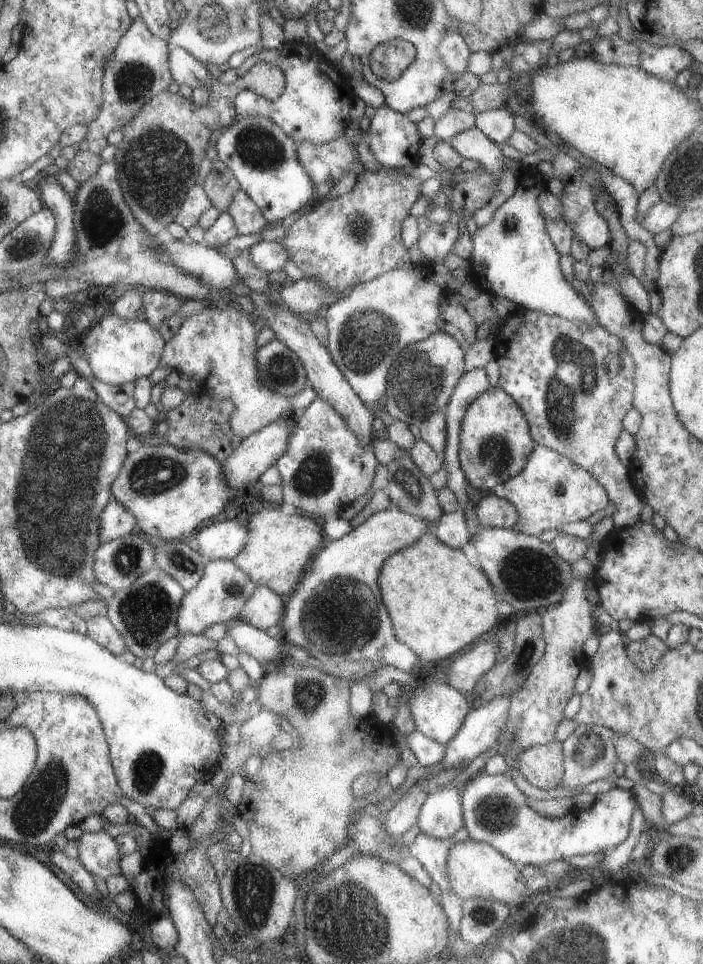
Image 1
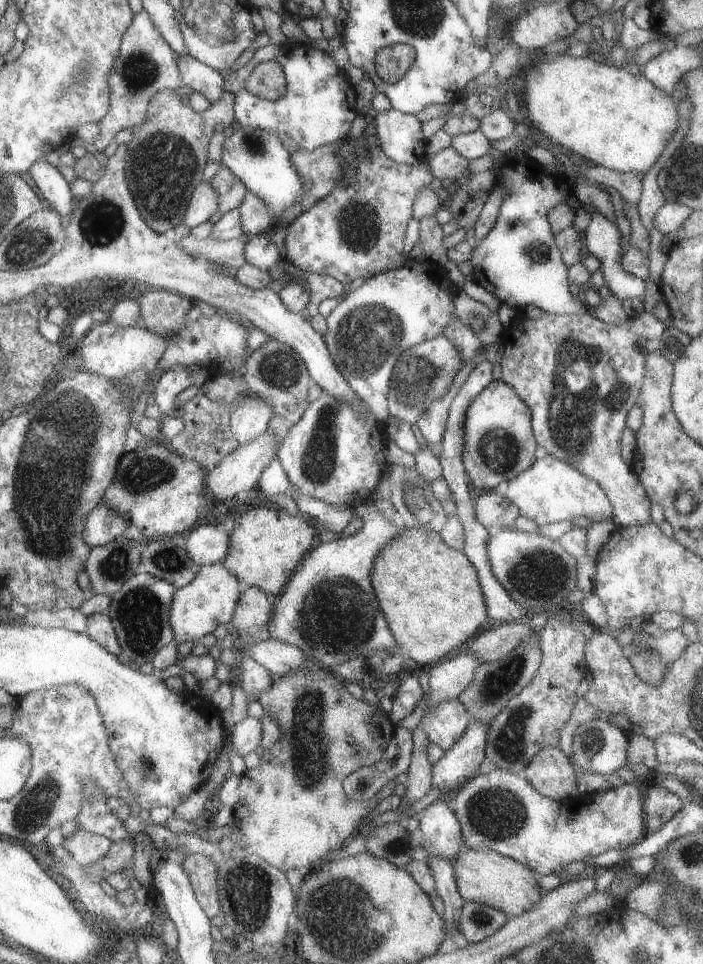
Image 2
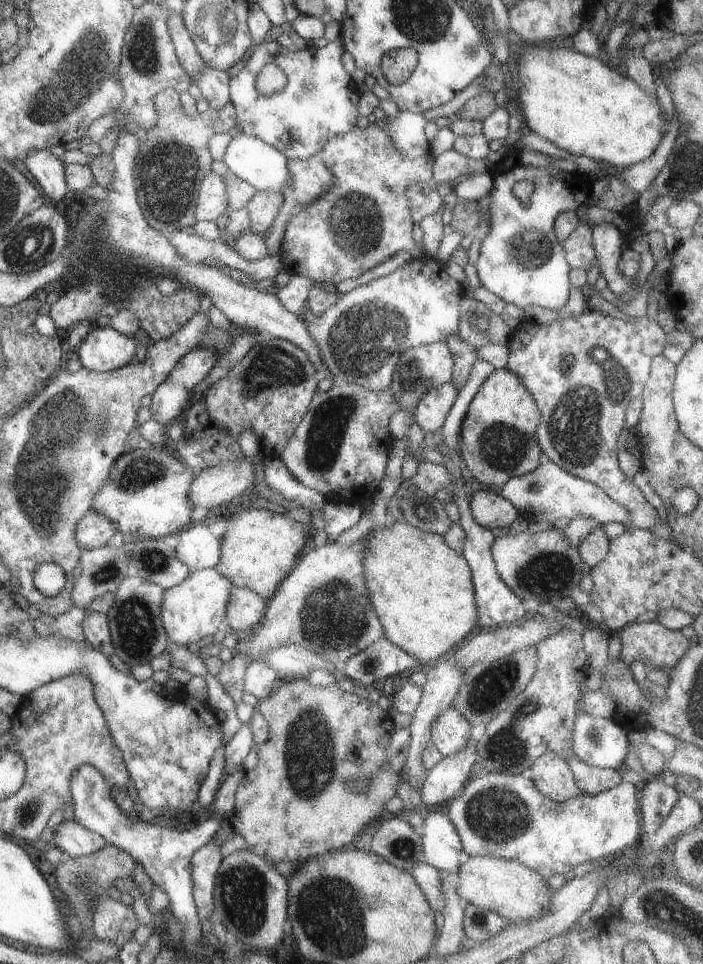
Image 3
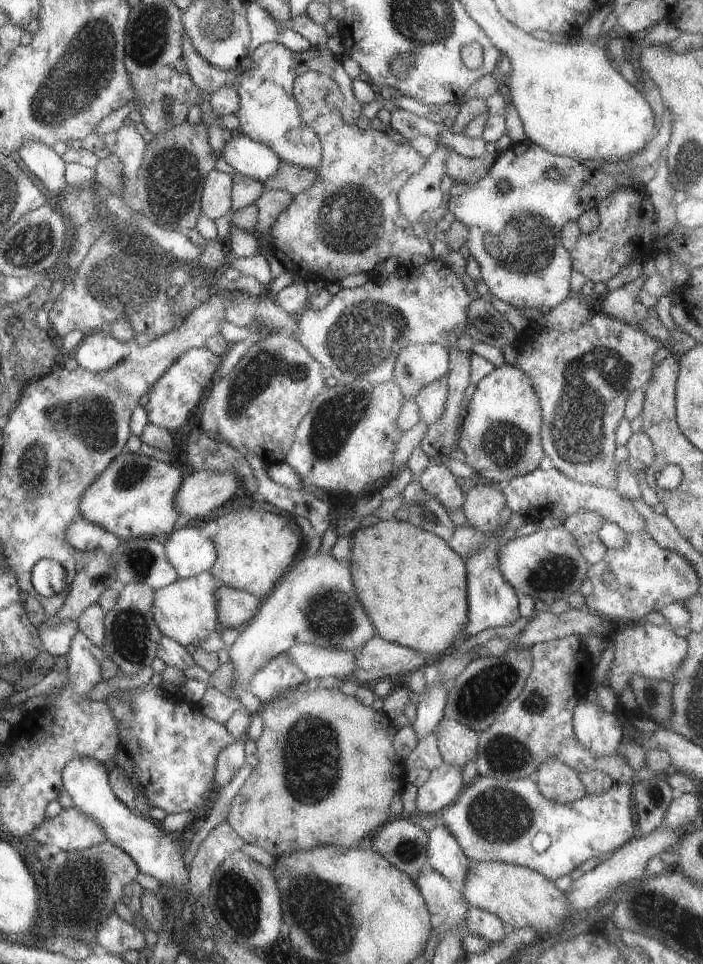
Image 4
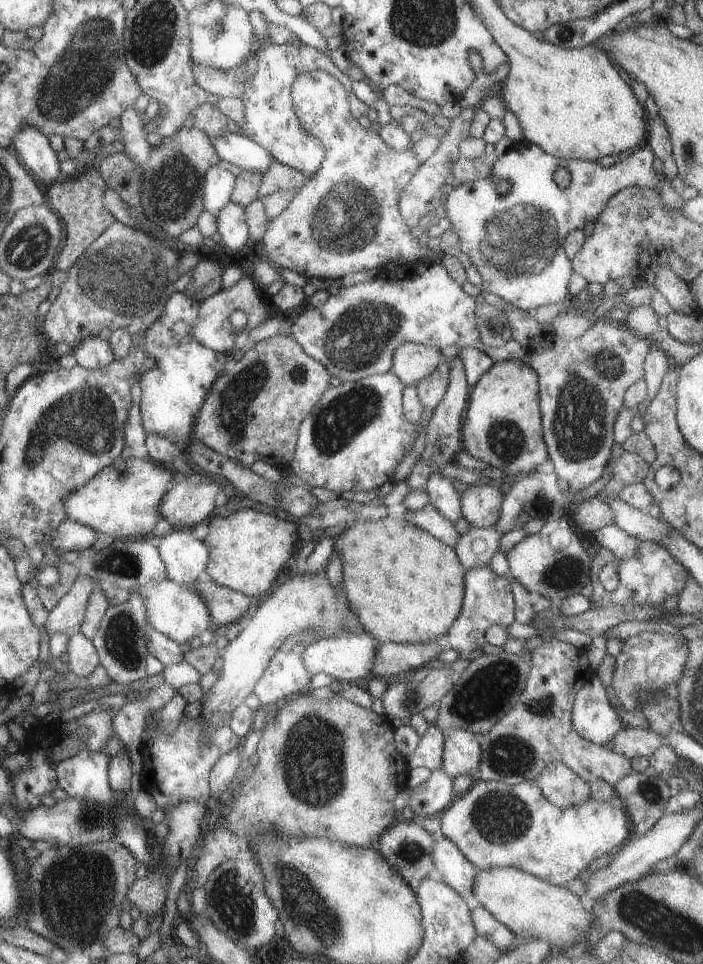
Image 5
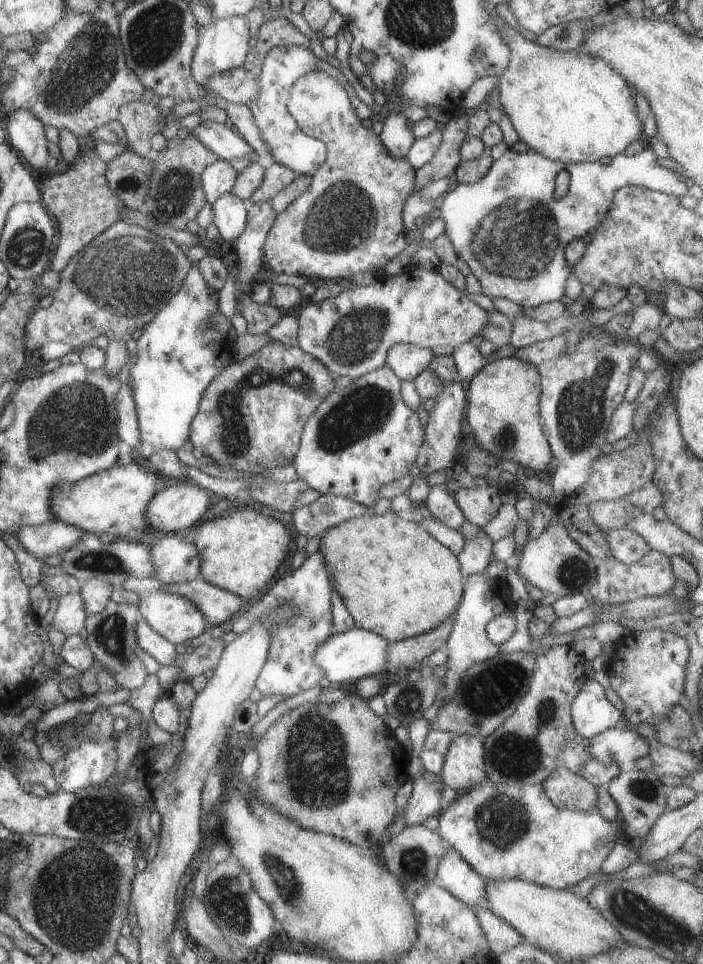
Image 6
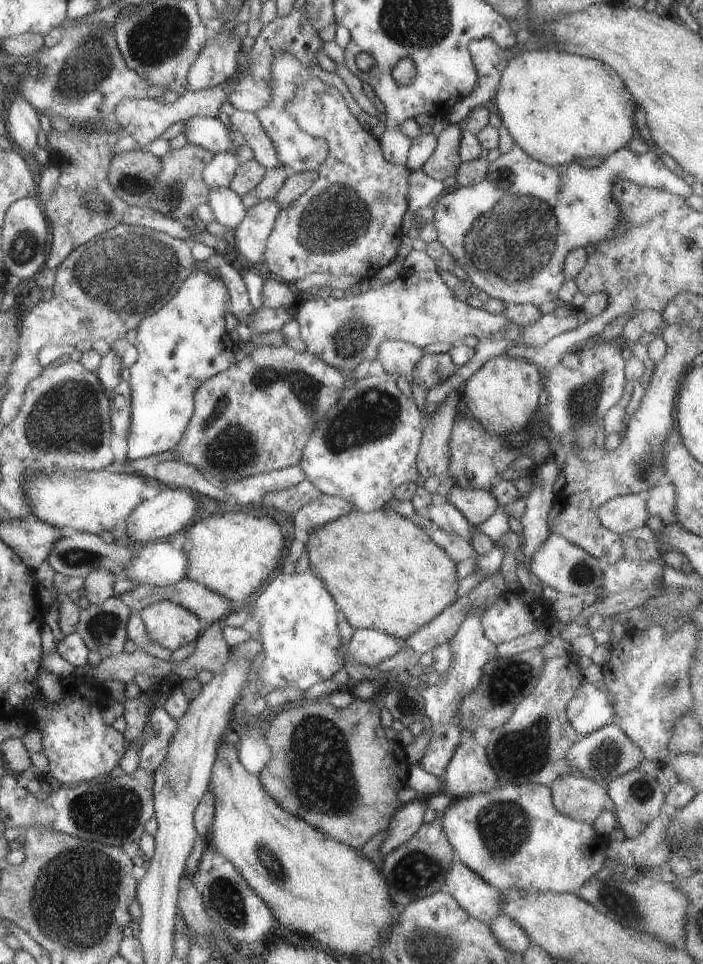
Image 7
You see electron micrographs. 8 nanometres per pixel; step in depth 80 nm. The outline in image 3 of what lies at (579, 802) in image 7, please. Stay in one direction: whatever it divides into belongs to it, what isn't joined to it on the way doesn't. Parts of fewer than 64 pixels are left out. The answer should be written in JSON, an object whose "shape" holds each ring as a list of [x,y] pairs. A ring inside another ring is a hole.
{"shape":[[[545,752],[524,772],[545,798],[560,803],[581,794],[562,754]]]}

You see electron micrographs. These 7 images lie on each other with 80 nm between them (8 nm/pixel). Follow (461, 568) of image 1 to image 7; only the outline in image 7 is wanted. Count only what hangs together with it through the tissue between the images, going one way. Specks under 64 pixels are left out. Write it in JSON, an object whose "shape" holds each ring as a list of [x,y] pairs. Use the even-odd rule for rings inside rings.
{"shape":[[[391,508],[375,511],[351,510],[307,534],[304,542],[309,570],[323,580],[335,607],[353,629],[377,630],[393,638],[405,639],[431,622],[441,610],[455,602],[457,589],[456,563],[429,539],[418,521],[401,517]]]}

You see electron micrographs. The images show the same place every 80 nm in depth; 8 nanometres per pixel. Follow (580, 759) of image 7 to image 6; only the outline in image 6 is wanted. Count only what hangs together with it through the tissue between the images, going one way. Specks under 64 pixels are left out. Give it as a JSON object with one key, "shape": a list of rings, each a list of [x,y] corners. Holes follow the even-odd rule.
{"shape":[[[615,725],[610,729],[602,730],[594,737],[588,738],[586,752],[592,759],[601,764],[614,763],[619,772],[648,753],[648,742],[645,737]]]}

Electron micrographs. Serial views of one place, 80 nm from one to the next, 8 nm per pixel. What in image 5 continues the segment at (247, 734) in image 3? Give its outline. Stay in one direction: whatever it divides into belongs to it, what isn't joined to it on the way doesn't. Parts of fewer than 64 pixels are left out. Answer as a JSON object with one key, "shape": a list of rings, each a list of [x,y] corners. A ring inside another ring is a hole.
{"shape":[[[240,747],[222,754],[210,768],[208,774],[208,789],[210,796],[213,796],[216,800],[225,789],[230,787],[230,782],[235,781],[239,767],[239,750]]]}

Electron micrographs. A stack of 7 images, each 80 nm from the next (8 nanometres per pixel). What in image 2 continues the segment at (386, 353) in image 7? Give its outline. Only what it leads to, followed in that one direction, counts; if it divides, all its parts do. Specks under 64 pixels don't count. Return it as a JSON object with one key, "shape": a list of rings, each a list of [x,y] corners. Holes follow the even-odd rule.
{"shape":[[[442,334],[403,350],[392,370],[385,403],[388,414],[411,426],[434,398],[446,392],[461,365],[458,350]]]}

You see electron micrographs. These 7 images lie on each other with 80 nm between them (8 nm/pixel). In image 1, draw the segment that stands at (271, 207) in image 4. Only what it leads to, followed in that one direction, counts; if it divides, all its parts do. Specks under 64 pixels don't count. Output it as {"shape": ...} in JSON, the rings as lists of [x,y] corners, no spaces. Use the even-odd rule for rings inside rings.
{"shape":[[[241,190],[234,194],[225,211],[232,218],[237,235],[250,235],[267,225],[259,207]]]}

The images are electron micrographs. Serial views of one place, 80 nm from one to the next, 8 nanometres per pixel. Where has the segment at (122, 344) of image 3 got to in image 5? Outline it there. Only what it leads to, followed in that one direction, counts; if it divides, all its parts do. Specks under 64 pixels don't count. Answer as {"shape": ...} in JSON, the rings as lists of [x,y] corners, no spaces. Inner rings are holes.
{"shape":[[[98,336],[81,341],[70,353],[79,366],[91,370],[101,368],[114,360],[109,343]]]}

